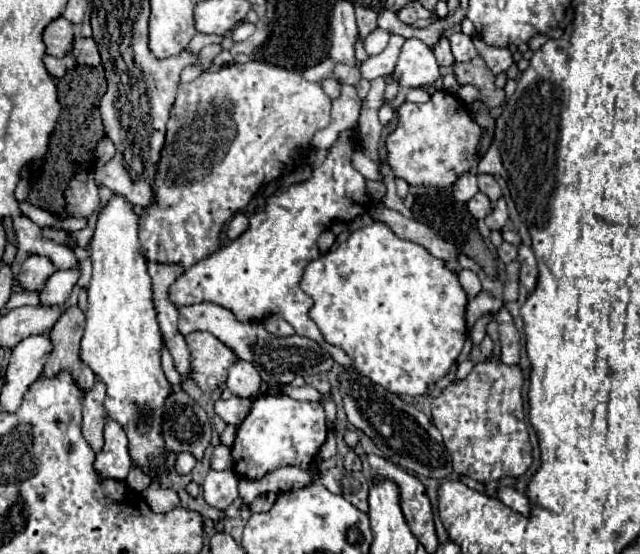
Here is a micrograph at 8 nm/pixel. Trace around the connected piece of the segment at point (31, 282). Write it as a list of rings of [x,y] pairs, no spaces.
[[[30,256],[26,258],[26,262],[22,264],[22,272],[18,276],[20,286],[24,290],[42,290],[44,282],[56,272],[56,268],[50,264],[48,258],[44,256]]]

